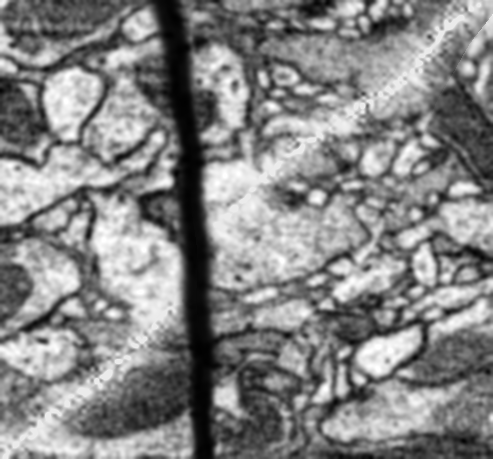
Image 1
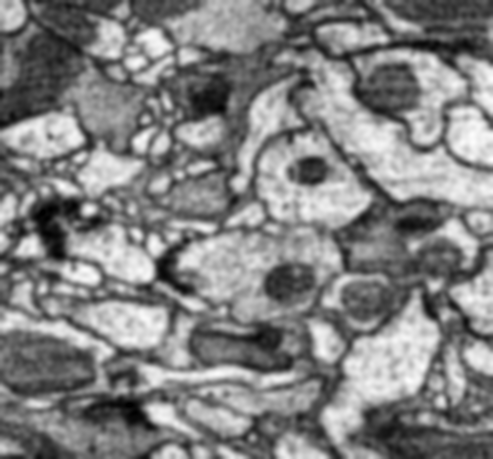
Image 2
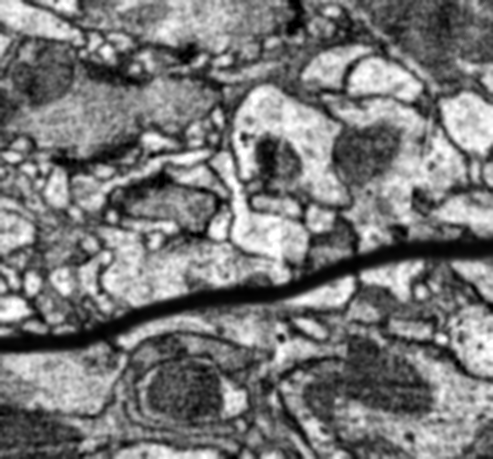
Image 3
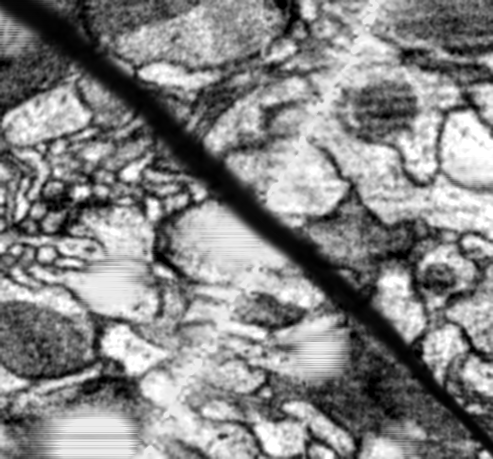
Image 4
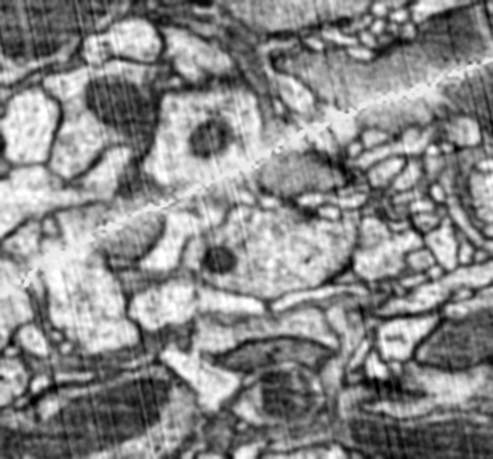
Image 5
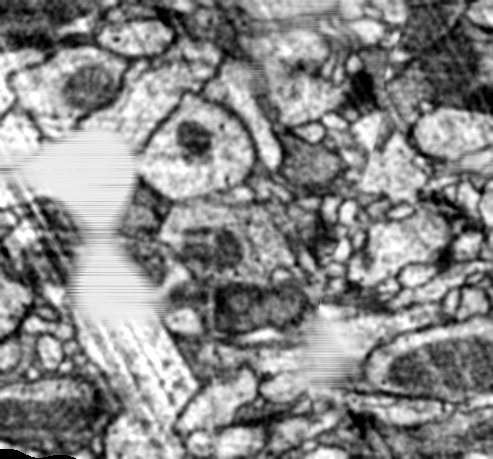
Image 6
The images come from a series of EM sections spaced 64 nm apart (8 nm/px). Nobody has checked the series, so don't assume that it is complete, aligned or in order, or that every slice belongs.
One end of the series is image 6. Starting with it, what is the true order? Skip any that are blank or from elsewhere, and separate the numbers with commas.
6, 2, 4, 5, 1, 3

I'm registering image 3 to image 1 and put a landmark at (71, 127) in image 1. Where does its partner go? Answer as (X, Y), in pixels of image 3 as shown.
(474, 159)

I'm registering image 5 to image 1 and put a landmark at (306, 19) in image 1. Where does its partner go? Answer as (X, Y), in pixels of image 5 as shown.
(314, 38)

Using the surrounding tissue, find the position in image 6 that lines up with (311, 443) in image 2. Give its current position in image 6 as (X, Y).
(196, 408)

